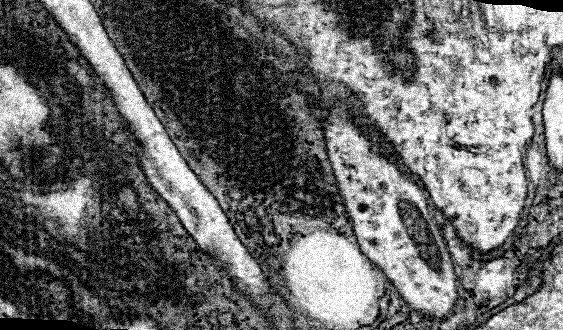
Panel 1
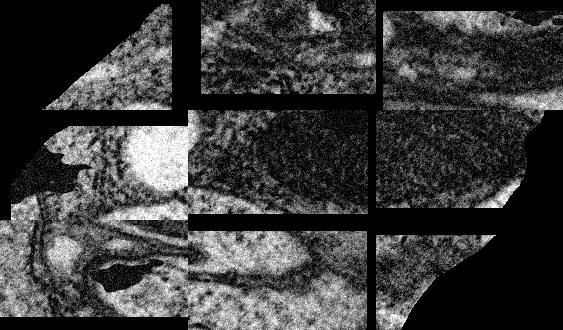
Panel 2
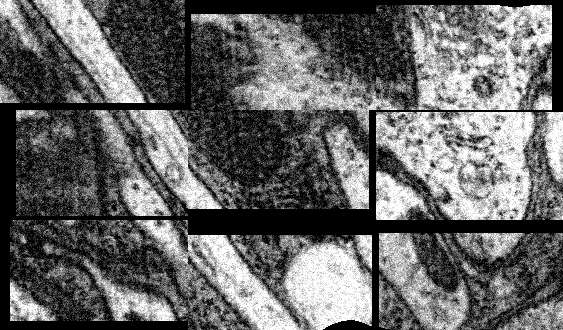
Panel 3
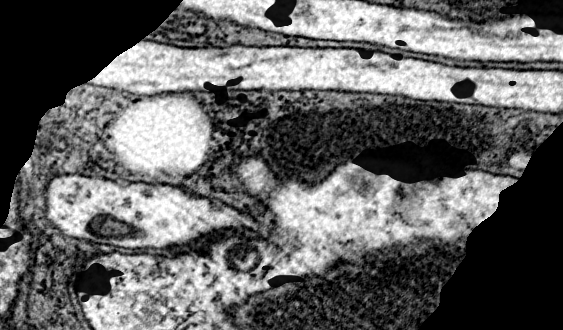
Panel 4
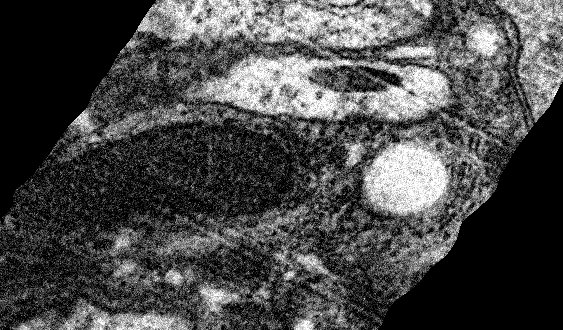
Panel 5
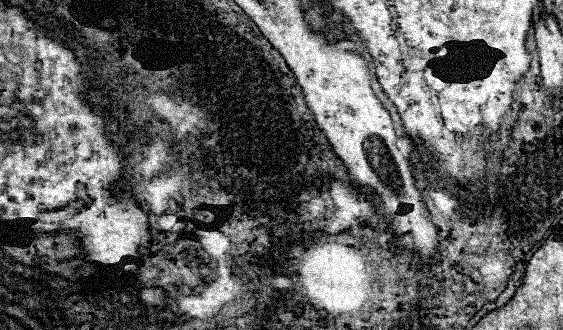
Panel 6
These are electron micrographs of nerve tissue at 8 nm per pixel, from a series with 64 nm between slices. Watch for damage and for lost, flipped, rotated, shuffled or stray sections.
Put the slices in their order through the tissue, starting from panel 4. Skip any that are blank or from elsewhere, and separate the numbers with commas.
4, 3, 1, 2, 5, 6

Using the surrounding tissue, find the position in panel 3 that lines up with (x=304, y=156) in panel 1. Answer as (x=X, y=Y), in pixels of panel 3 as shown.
(x=297, y=143)

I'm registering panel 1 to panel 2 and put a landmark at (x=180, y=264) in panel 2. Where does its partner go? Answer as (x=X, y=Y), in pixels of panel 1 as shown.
(x=433, y=178)

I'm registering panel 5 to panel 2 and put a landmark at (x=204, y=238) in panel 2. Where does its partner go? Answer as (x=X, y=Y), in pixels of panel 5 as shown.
(x=342, y=95)

